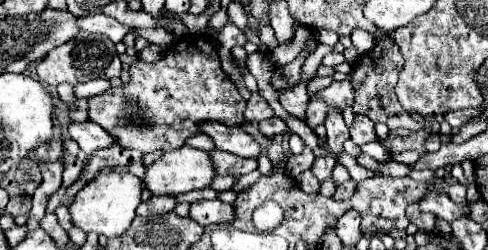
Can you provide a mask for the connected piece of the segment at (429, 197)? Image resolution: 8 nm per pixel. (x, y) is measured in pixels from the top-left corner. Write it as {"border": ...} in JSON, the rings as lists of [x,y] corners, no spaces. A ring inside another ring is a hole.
{"border":[[[428,190],[422,198],[420,198],[420,210],[422,212],[430,212],[436,218],[444,218],[448,222],[456,220],[460,214],[468,214],[468,206],[456,206],[450,196],[446,192],[436,192],[436,190]]]}

